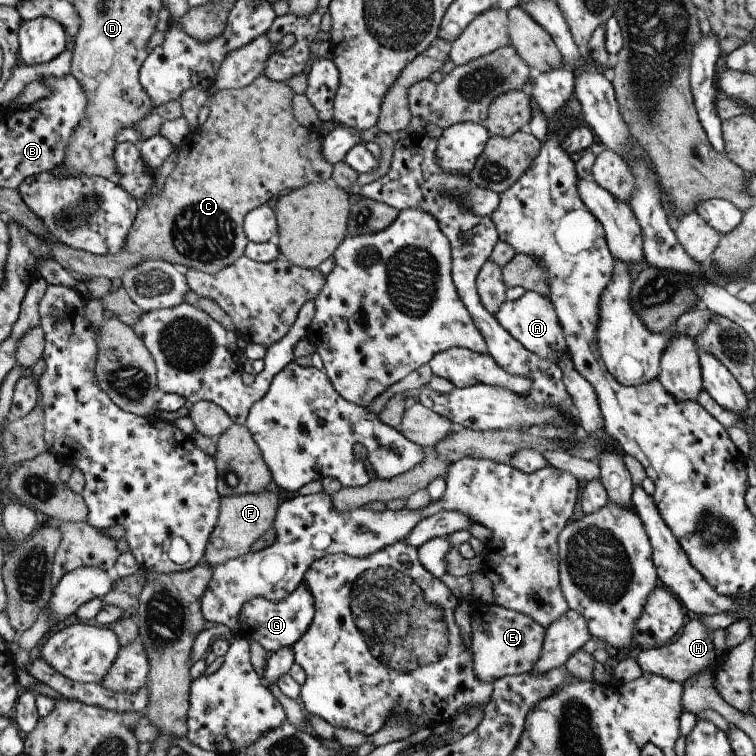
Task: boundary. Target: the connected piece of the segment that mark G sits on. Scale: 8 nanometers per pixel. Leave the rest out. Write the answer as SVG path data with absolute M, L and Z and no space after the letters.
M302 582L281 603L273 603L260 597L249 600L240 611L239 630L238 632L233 632L233 634L244 637L249 642L256 640L267 651L276 652L282 647L292 647L293 644L296 644L302 638L302 635L312 622L314 613L313 598L307 586Z

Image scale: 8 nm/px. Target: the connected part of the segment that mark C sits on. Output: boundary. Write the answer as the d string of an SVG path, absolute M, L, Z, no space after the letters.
M262 74L241 89L222 89L212 94L208 118L196 129L198 138L190 138L190 146L176 148L178 163L166 178L162 192L154 191L138 203L139 211L123 250L162 259L184 270L214 274L245 254L249 240L243 222L251 210L266 205L280 192L330 181L333 165L321 153L322 135L296 120L291 105L294 95L288 83L270 80Z

